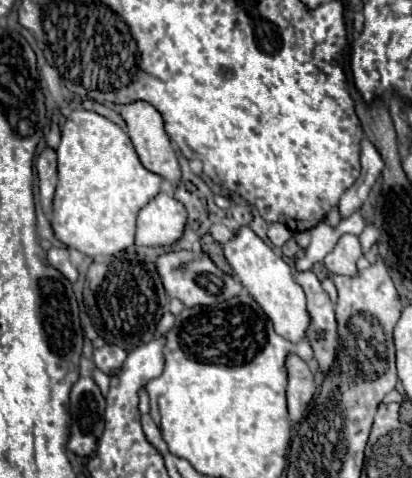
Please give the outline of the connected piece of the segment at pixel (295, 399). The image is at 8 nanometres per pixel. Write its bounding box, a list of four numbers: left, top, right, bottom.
[285,354,315,422]

